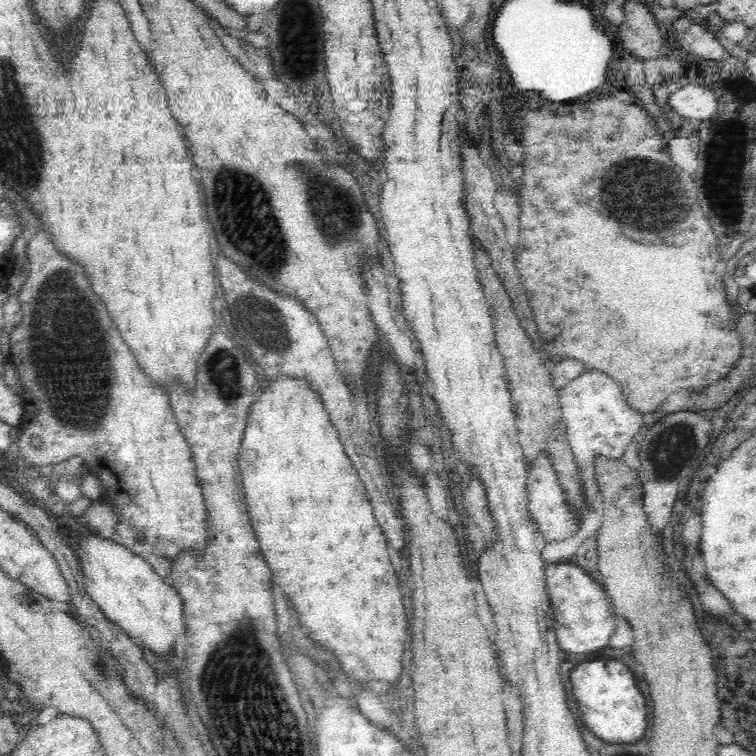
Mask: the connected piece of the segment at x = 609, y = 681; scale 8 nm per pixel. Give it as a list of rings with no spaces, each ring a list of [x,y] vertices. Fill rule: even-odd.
[[[618,660],[580,663],[571,672],[572,691],[581,719],[598,738],[614,744],[634,744],[642,740],[648,722],[646,700],[630,669]]]

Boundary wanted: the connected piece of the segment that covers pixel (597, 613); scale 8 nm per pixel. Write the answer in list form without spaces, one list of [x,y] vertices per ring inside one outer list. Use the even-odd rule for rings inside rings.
[[[550,564],[545,569],[545,583],[554,621],[555,637],[560,650],[568,654],[586,654],[601,648],[608,650],[610,635],[616,628],[614,612],[604,589],[581,567]]]

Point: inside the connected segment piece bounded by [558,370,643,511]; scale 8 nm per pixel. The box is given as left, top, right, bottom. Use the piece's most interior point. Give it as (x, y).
(600, 423)

